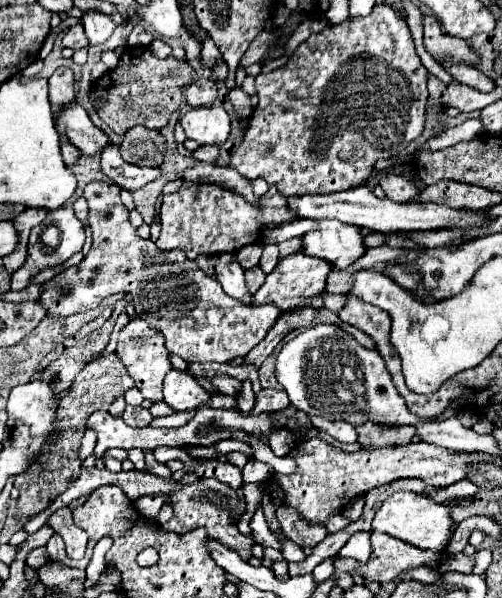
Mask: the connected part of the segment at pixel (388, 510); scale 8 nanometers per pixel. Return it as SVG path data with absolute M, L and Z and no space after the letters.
M394 493L390 499L386 499L384 507L378 509L374 521L372 521L372 531L388 533L396 539L402 539L418 549L426 551L444 551L454 535L456 523L452 521L450 507L434 503L432 499L416 493Z

